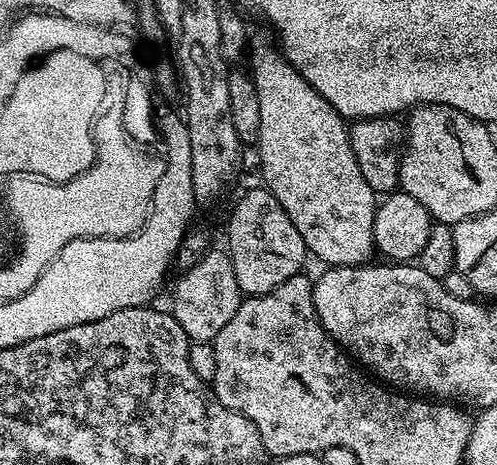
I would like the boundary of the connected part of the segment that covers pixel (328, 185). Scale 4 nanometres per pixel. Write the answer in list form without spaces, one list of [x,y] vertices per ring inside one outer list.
[[[255,34],[247,51],[248,70],[259,93],[259,129],[257,130],[257,159],[261,162],[264,186],[283,205],[291,225],[299,229],[305,250],[322,259],[329,267],[359,267],[374,258],[373,226],[379,202],[371,189],[349,140],[349,127],[337,110],[296,69],[287,62],[276,46]]]

